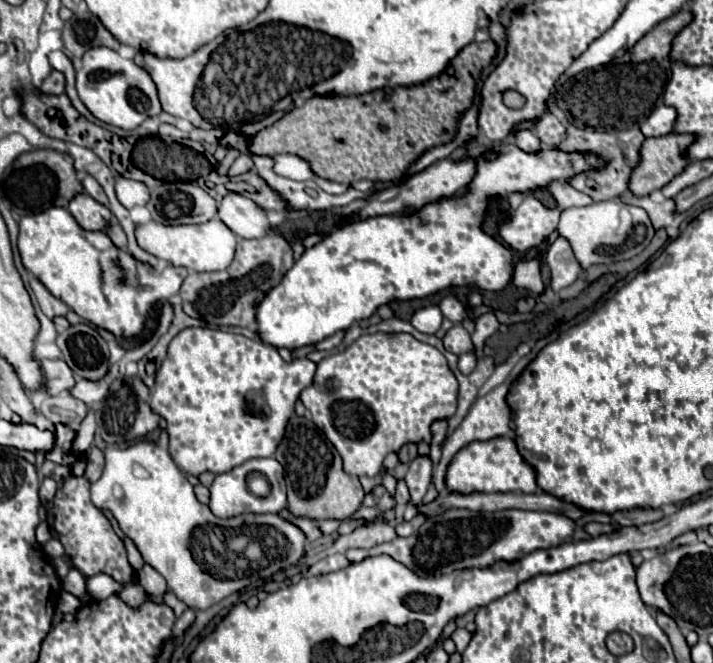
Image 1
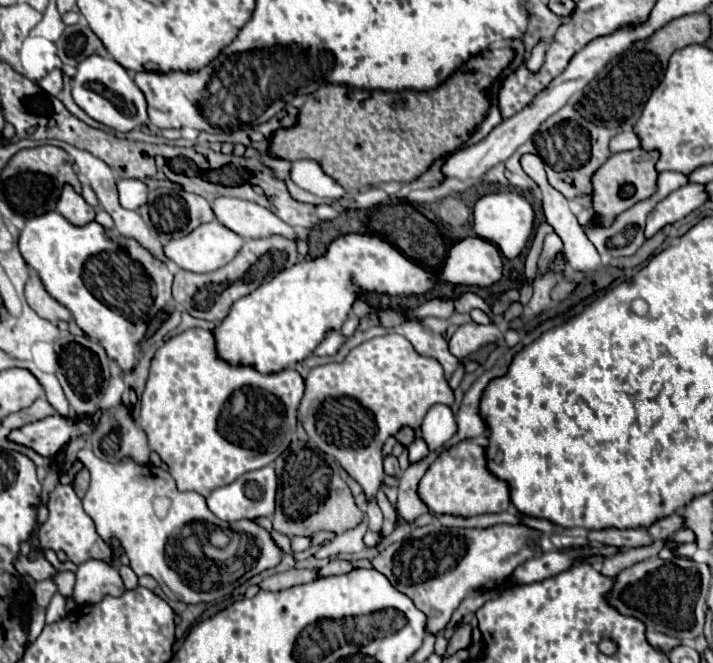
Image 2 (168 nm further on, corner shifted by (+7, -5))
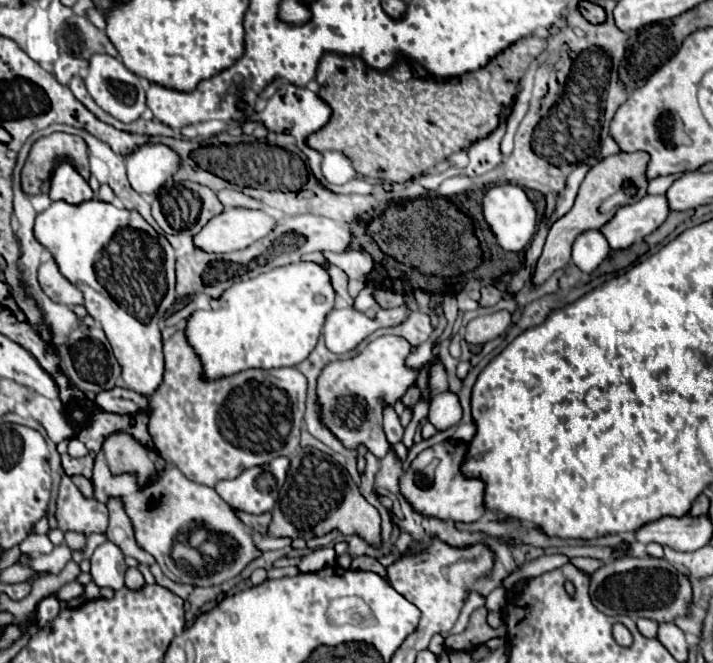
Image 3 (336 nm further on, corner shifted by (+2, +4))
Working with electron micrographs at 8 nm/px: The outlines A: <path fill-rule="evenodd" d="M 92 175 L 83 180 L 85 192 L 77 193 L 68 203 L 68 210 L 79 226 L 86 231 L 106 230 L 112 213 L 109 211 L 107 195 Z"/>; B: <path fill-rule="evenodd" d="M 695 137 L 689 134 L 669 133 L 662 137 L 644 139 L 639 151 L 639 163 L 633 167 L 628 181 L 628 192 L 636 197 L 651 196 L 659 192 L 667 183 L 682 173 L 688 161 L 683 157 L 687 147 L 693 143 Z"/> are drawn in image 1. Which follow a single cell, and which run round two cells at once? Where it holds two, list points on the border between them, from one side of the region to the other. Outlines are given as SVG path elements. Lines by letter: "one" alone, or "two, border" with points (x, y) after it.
A: two, border (85, 192), (97, 200), (108, 208)
B: one

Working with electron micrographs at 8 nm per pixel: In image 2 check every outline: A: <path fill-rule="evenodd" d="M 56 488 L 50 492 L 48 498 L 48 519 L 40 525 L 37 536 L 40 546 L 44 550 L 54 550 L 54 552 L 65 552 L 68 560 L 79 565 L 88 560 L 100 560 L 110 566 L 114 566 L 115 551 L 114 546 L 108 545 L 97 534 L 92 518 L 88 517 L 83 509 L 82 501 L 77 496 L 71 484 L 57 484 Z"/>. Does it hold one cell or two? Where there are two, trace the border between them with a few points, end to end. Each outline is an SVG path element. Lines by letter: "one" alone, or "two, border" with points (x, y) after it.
A: one

